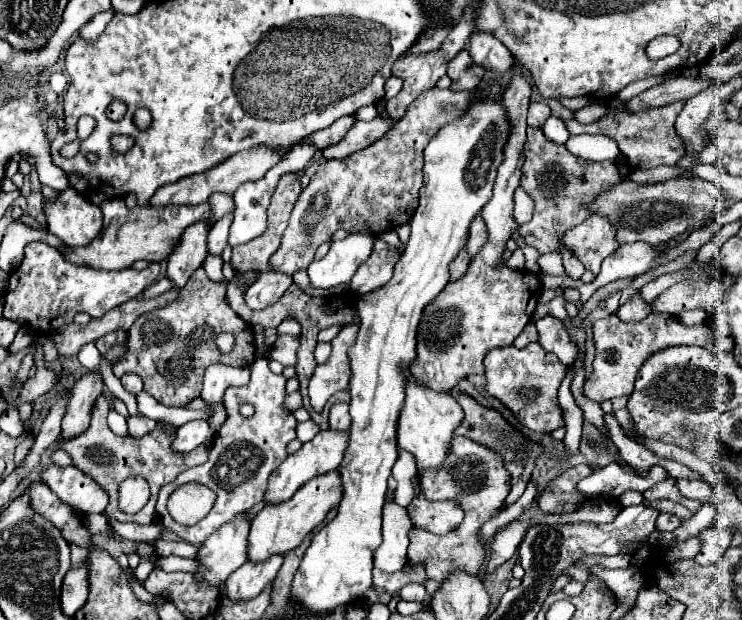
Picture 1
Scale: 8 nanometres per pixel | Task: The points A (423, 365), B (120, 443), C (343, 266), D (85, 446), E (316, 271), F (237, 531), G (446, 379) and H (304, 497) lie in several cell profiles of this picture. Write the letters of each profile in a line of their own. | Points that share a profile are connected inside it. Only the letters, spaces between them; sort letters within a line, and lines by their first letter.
A G
B D
C E
F
H

